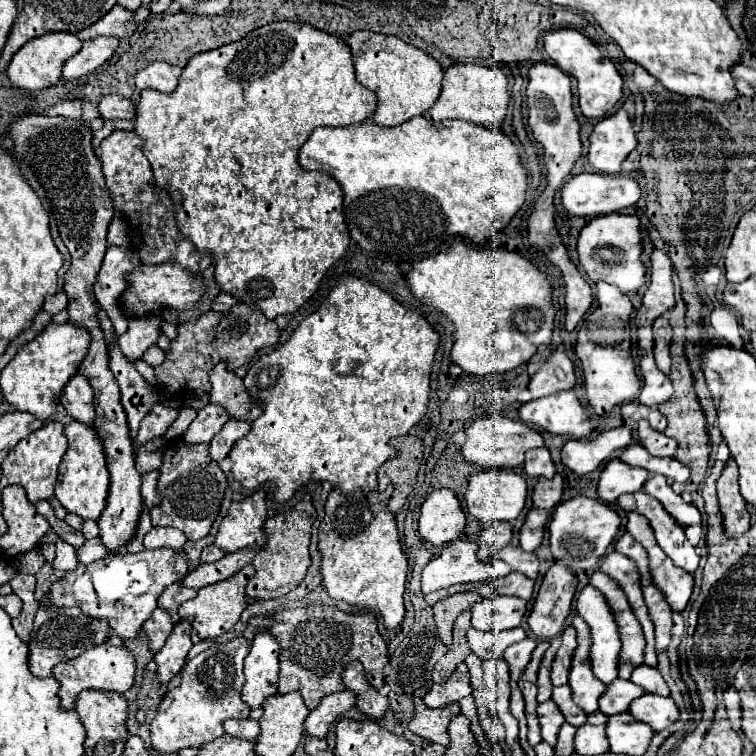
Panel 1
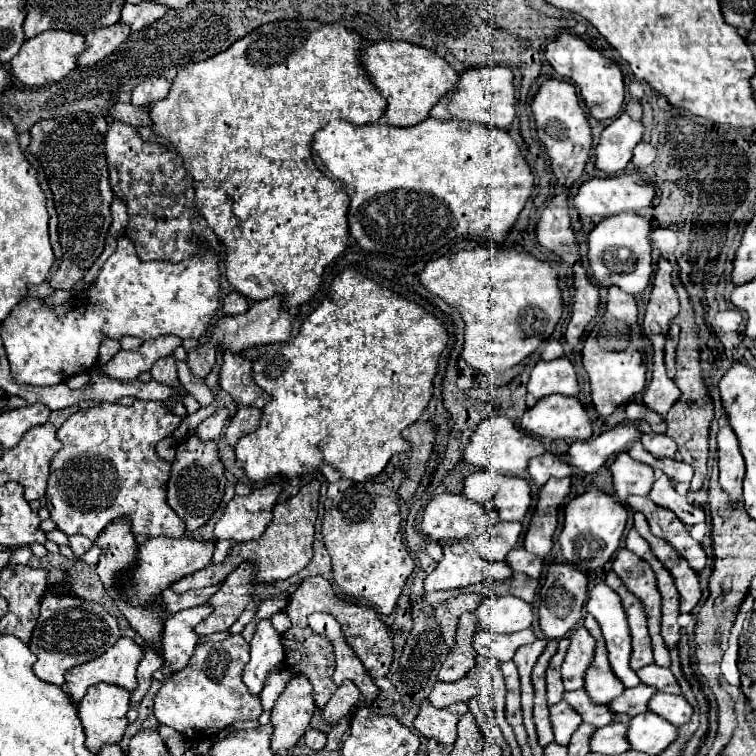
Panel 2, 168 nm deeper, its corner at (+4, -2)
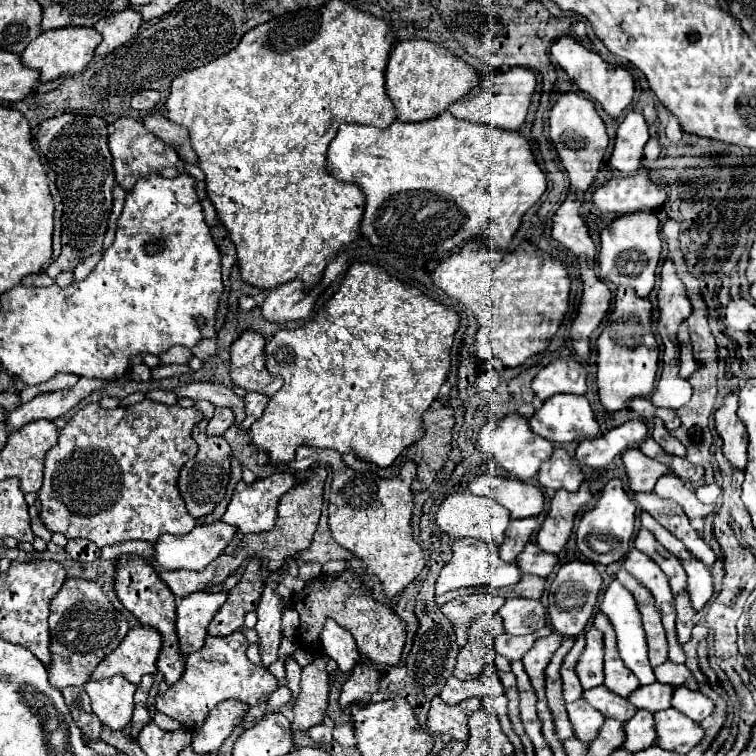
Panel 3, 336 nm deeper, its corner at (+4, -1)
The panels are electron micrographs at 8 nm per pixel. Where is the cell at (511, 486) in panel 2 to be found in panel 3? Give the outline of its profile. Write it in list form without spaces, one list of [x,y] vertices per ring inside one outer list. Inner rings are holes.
[[[479,475],[469,483],[467,489],[473,495],[485,495],[495,499],[511,511],[513,519],[537,517],[545,509],[543,491],[533,483],[523,483],[519,479]]]

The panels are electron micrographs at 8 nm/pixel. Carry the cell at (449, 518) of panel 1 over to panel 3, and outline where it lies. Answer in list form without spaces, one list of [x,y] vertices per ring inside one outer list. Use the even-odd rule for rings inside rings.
[[[471,493],[449,495],[437,511],[437,525],[451,537],[473,537],[473,539],[481,539],[481,541],[487,541],[493,545],[503,543],[509,521],[511,521],[511,513],[507,513],[507,509],[503,505],[499,505],[497,501],[491,501],[487,497],[477,497]]]

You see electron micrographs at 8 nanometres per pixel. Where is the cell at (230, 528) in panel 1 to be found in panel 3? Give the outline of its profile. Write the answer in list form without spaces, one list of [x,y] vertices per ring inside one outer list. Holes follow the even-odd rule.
[[[275,473],[271,477],[265,479],[257,479],[253,483],[245,483],[239,481],[235,487],[235,493],[231,497],[231,503],[225,511],[225,515],[221,517],[225,523],[231,523],[233,527],[237,527],[239,535],[247,535],[247,533],[263,533],[269,531],[275,525],[277,519],[277,505],[279,499],[295,485],[295,477],[291,473]]]

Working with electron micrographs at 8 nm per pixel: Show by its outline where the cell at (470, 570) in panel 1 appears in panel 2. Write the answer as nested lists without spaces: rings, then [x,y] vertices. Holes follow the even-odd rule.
[[[469,540],[451,542],[443,546],[443,558],[437,568],[423,580],[425,592],[463,588],[481,580],[509,578],[511,568],[507,562],[483,560]]]

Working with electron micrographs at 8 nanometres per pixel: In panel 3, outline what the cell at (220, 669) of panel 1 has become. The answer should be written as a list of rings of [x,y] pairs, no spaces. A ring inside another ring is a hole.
[[[235,631],[223,639],[207,635],[203,649],[185,657],[185,673],[181,681],[169,687],[163,697],[157,697],[157,711],[195,731],[203,725],[209,711],[215,709],[223,699],[239,699],[251,707],[257,705],[263,695],[277,689],[277,679],[267,669],[257,667],[247,659],[247,647],[249,641],[245,639],[243,631]]]

